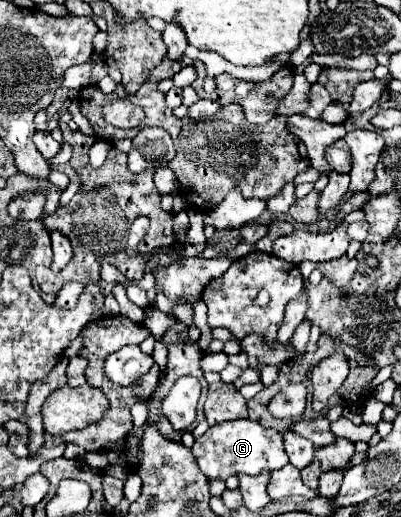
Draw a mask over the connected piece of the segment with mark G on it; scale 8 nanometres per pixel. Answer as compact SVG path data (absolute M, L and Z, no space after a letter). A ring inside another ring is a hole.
M243 418L233 422L221 422L217 426L211 426L203 436L195 438L193 444L193 456L197 458L197 464L201 472L209 480L227 480L229 476L237 476L241 472L249 476L257 476L263 468L279 470L281 466L289 464L289 458L283 450L283 436L281 432L273 428L263 428L261 424Z

